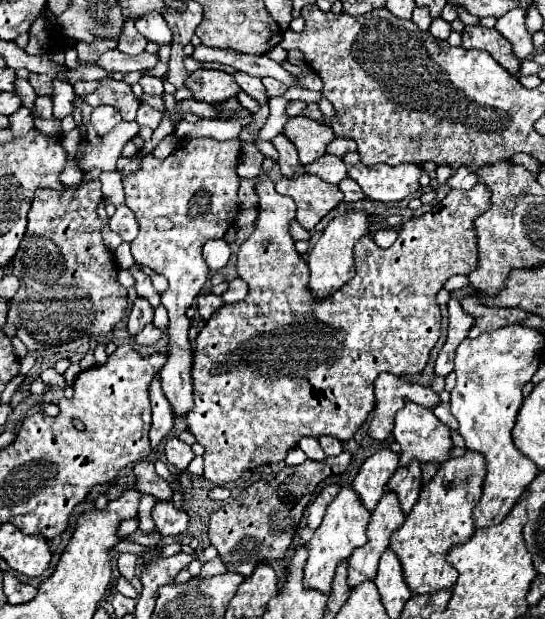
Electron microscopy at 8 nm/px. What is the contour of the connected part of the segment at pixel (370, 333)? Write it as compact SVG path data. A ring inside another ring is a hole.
M271 178L257 182L257 196L259 216L255 230L237 254L237 272L247 282L249 294L241 302L225 304L209 318L197 336L197 348L193 352L195 406L186 415L187 429L205 448L204 477L215 484L237 480L243 470L259 464L285 460L287 452L303 436L319 438L329 434L341 442L353 438L373 410L373 382L381 372L413 376L425 368L429 352L441 334L441 312L435 296L449 276L469 274L477 268L473 220L489 208L491 192L481 182L467 192L451 190L431 212L407 220L399 230L399 238L387 250L379 248L371 236L363 236L355 244L355 278L341 290L321 298L321 302L309 294L309 268L295 250L289 234L289 226L295 220L293 198L281 196L273 188ZM307 314L321 323L293 325L303 322ZM243 444L245 456L233 458L235 452L241 452L235 446Z

